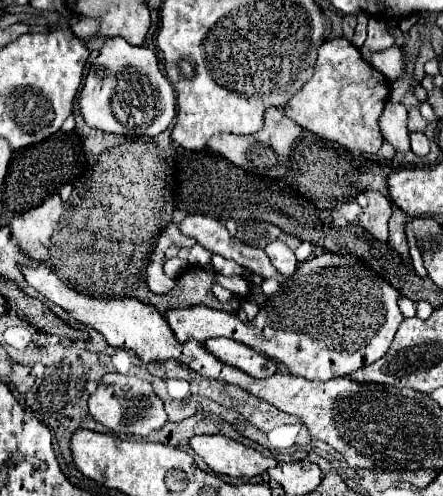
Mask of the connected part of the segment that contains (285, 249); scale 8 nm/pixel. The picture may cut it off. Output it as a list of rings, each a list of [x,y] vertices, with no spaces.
[[[272,241],[266,245],[266,253],[272,261],[272,265],[276,267],[276,271],[284,277],[290,277],[296,269],[296,257],[294,253],[290,251],[290,247],[282,241]]]

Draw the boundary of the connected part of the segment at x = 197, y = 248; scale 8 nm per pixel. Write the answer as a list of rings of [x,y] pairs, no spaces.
[[[194,245],[194,247],[190,247],[190,255],[188,255],[188,261],[192,263],[192,265],[198,265],[198,267],[206,267],[208,263],[210,263],[210,257],[212,257],[212,253],[208,251],[208,249],[204,249],[202,245]]]

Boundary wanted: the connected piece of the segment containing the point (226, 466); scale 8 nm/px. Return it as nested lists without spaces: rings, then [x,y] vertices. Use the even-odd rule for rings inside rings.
[[[196,435],[190,441],[194,453],[198,453],[214,473],[230,477],[254,477],[274,467],[278,461],[264,457],[260,451],[246,447],[224,435]]]

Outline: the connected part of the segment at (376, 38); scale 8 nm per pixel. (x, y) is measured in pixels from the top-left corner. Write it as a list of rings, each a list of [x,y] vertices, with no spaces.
[[[370,17],[368,21],[368,39],[366,39],[366,49],[368,51],[380,51],[380,49],[388,49],[394,45],[394,37],[386,31],[386,25],[382,19]]]

